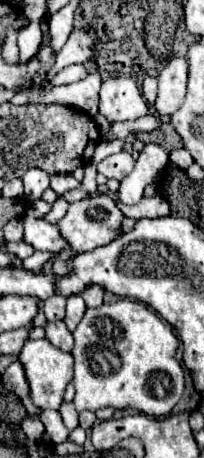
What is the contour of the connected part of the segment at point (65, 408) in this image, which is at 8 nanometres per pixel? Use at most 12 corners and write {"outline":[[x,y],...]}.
{"outline":[[62,403],[60,415],[68,431],[78,427],[74,403]]}

